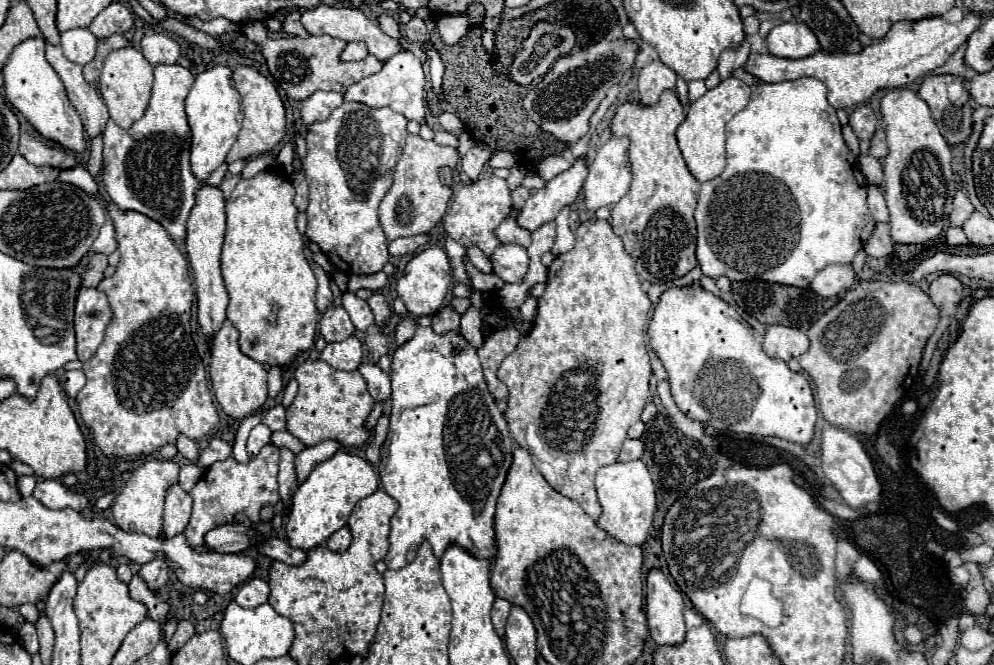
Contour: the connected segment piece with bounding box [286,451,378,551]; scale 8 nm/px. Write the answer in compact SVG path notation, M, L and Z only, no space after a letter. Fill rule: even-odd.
M338 451L330 459L318 463L294 493L294 503L286 525L290 545L308 551L324 543L334 531L342 529L348 523L348 515L354 509L354 505L360 499L372 495L376 489L376 473L372 471L370 463L358 457L356 453Z

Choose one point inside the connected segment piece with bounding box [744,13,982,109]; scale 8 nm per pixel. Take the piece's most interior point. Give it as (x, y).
(910, 50)

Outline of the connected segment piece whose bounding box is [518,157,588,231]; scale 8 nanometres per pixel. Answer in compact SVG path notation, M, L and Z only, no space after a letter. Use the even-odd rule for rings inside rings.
M580 157L574 161L570 169L556 175L546 183L546 187L536 191L536 195L528 197L518 217L518 223L524 229L534 231L544 223L554 221L562 207L572 205L576 201L586 181L586 175L588 175L588 163L586 163L586 157Z

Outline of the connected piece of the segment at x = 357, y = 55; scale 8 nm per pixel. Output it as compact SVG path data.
M352 41L346 45L344 53L342 53L342 59L344 61L358 61L358 59L364 59L368 55L368 49L362 41Z

